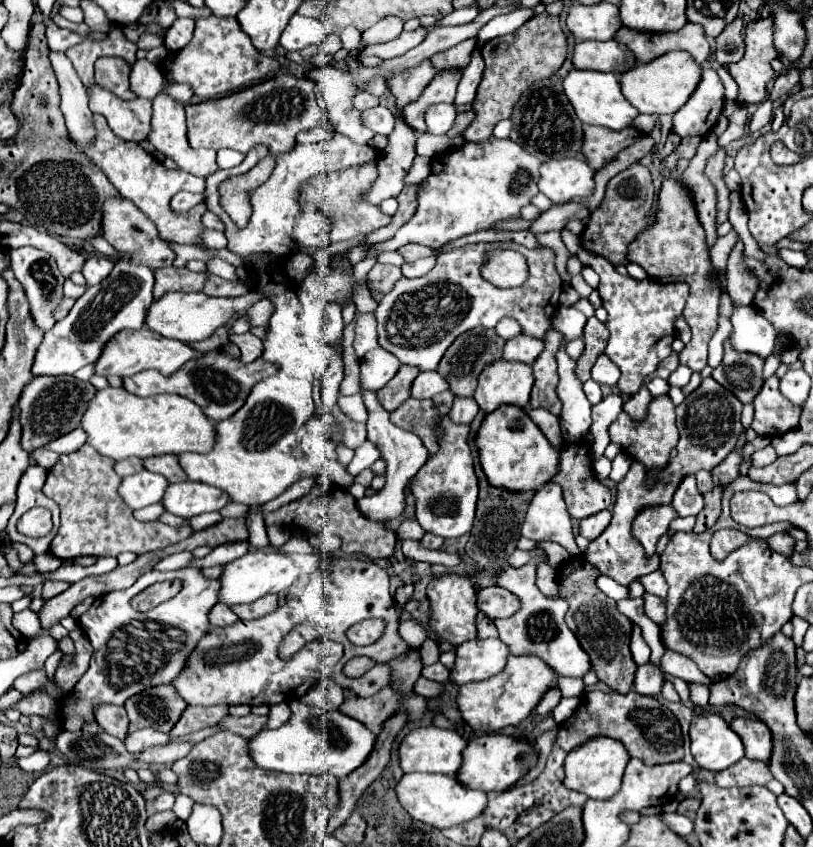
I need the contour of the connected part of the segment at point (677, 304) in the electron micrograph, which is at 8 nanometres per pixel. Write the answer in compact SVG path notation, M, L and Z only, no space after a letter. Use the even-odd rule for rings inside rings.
M579 249L577 257L583 265L593 267L595 273L601 277L599 281L599 295L603 299L603 307L609 313L607 327L611 331L611 339L607 343L605 353L609 359L621 369L621 379L617 387L625 395L633 395L639 391L643 379L651 375L659 361L663 361L671 353L671 343L675 339L673 321L681 315L685 301L689 297L687 283L655 283L651 279L637 281L633 277L625 277L617 273L615 265L599 255L591 255L587 249Z

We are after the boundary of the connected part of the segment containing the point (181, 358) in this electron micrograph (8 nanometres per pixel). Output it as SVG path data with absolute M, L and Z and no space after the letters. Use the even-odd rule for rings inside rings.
M145 327L139 331L123 329L115 337L111 337L111 341L107 341L107 345L103 347L101 357L95 361L95 375L127 377L145 369L157 369L163 375L171 375L175 369L179 369L179 365L183 365L187 359L197 357L197 355L199 353L191 349L187 343L177 341L177 339L165 339Z

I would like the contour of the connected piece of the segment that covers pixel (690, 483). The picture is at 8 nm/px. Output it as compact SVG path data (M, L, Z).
M685 475L673 495L673 507L677 509L677 513L681 517L685 515L699 515L703 509L703 497L695 487L695 477L693 475Z

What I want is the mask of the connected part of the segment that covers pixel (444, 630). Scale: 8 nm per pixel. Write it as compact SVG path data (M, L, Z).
M443 573L437 579L433 579L427 585L427 597L429 597L429 631L439 639L439 641L449 641L451 645L461 645L463 641L471 641L477 637L475 629L475 617L479 613L475 605L475 589L465 575L457 573Z

